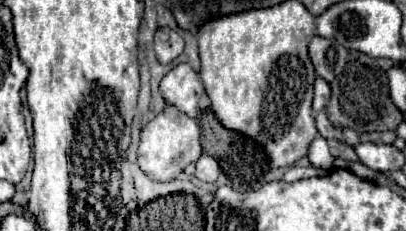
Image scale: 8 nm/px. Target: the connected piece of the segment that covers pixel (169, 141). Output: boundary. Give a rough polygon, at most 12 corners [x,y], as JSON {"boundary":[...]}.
{"boundary":[[165,106],[141,128],[137,164],[159,178],[203,154],[199,122]]}

